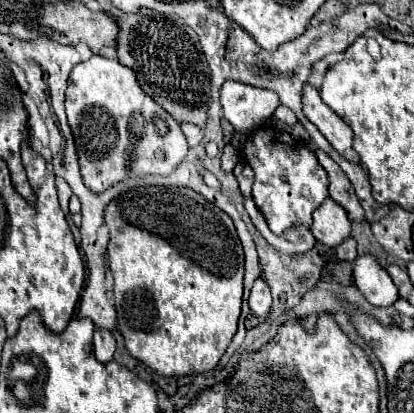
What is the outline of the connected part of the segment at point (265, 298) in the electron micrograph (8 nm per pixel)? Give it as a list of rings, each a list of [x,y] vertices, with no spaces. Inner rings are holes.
[[[255,280],[253,288],[251,288],[251,296],[249,296],[249,308],[253,310],[255,316],[265,318],[271,310],[271,290],[267,286],[265,280]]]

